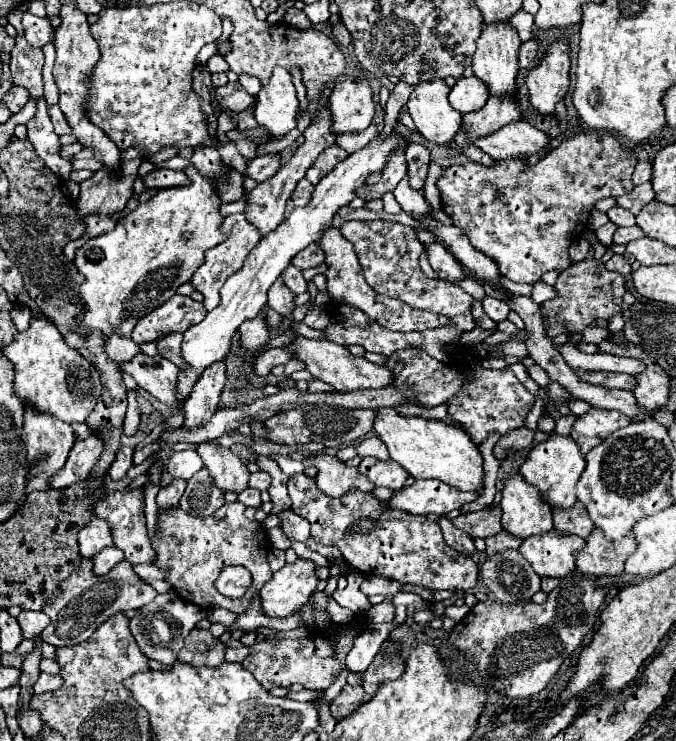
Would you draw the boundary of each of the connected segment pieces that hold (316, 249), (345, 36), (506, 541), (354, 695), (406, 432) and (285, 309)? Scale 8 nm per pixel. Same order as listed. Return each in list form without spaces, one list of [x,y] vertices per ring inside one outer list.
[[[311,243],[309,247],[305,247],[303,251],[299,251],[293,261],[291,261],[295,267],[299,269],[309,269],[309,267],[317,267],[321,263],[325,263],[325,253],[321,251],[321,247],[317,243]]]
[[[343,23],[333,25],[333,37],[335,37],[335,39],[337,39],[337,43],[339,43],[339,45],[343,45],[343,47],[347,47],[347,45],[351,43],[351,35],[349,35],[349,31],[345,29],[345,25],[343,25]]]
[[[501,531],[499,535],[487,537],[487,539],[485,539],[485,543],[487,543],[485,553],[487,553],[487,557],[489,557],[489,555],[497,555],[499,551],[507,551],[507,549],[519,549],[521,539],[515,539],[515,537],[511,537],[511,535],[507,535],[505,531]]]
[[[345,685],[341,695],[331,703],[331,715],[339,721],[349,717],[357,707],[365,703],[365,691],[361,685]]]
[[[379,409],[373,429],[387,445],[391,459],[411,475],[405,486],[411,486],[415,479],[439,479],[451,487],[457,487],[459,491],[473,491],[477,495],[483,493],[483,457],[479,455],[479,449],[471,437],[459,427],[437,419],[401,417],[395,409]]]
[[[277,279],[269,289],[269,307],[275,309],[281,317],[289,317],[295,309],[295,293],[285,287],[283,279]]]

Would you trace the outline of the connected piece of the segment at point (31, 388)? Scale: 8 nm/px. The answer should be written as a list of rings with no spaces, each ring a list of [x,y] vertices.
[[[33,315],[31,327],[19,333],[3,353],[15,365],[13,387],[23,405],[37,413],[49,413],[65,423],[85,423],[89,411],[97,405],[97,395],[101,395],[101,379],[97,369],[65,343],[51,321]]]

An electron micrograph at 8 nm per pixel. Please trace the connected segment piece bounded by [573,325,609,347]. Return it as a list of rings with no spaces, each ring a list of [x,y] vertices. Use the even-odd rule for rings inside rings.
[[[591,325],[591,327],[587,327],[587,329],[585,329],[583,339],[581,339],[579,343],[573,343],[573,347],[579,347],[581,343],[589,343],[589,341],[593,341],[593,343],[601,343],[601,341],[605,341],[605,339],[607,339],[607,335],[609,335],[609,331],[607,331],[607,329],[599,327],[599,325]]]

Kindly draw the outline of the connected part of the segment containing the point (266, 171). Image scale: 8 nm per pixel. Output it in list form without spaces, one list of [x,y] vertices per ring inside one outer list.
[[[271,153],[271,155],[265,155],[265,157],[249,159],[245,175],[251,177],[251,179],[255,179],[257,183],[261,183],[261,181],[273,177],[279,167],[281,167],[281,157],[277,153]]]

